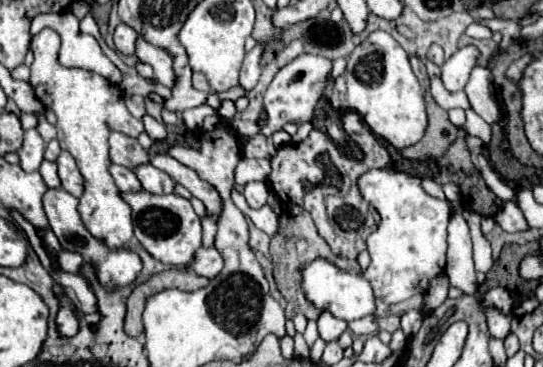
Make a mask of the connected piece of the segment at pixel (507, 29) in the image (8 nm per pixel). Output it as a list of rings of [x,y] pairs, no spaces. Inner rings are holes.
[[[475,18],[475,22],[491,28],[493,32],[501,32],[503,34],[503,40],[499,44],[501,50],[509,48],[511,42],[517,42],[519,40],[519,24],[517,24],[517,20],[499,20],[499,18],[483,20],[483,18]]]

